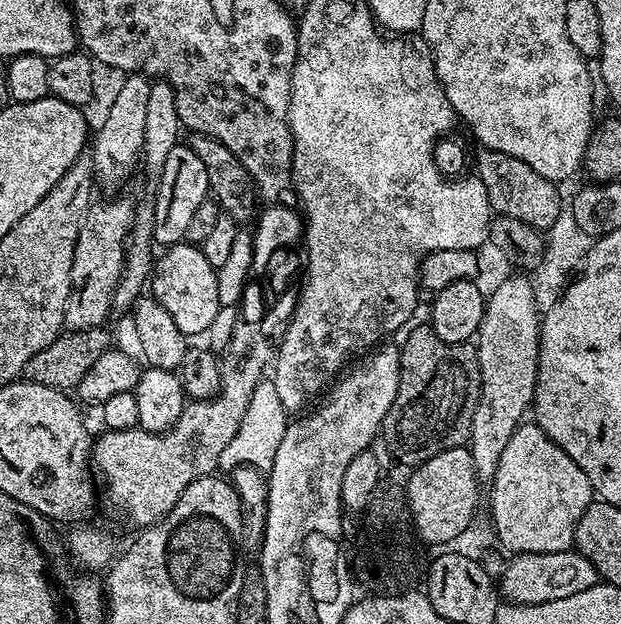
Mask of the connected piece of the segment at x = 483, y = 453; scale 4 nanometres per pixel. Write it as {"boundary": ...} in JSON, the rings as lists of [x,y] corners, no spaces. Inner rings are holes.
{"boundary":[[[526,275],[506,277],[494,290],[489,290],[486,297],[486,310],[476,334],[476,352],[478,366],[482,369],[482,390],[478,406],[472,419],[468,448],[472,455],[472,463],[476,467],[479,482],[493,482],[496,467],[500,463],[500,455],[504,455],[504,447],[508,447],[508,439],[523,424],[525,415],[534,404],[534,384],[538,381],[538,344],[542,335],[542,317],[533,293],[533,283]]]}

